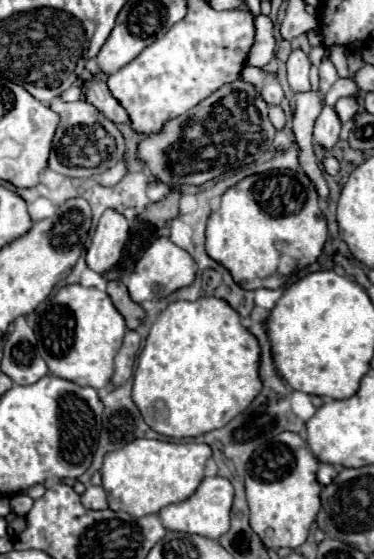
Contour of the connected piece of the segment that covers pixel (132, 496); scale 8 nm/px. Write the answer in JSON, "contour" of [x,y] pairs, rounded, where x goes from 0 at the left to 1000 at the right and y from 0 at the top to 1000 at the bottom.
{"contour":[[[358,785],[358,792],[283,810],[267,846],[294,911],[380,925],[503,893],[545,857],[545,832],[561,814],[567,803],[551,792],[455,792],[422,785]]]}

